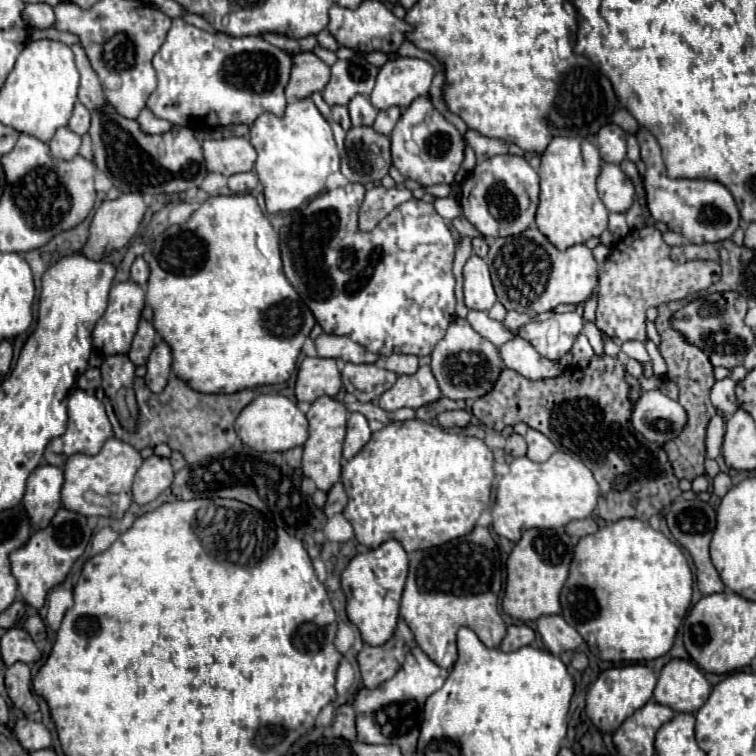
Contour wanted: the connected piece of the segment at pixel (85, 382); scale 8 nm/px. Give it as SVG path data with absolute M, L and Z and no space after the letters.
M89 368L85 374L77 378L76 385L79 388L85 388L87 392L95 392L101 388L101 372L99 368Z

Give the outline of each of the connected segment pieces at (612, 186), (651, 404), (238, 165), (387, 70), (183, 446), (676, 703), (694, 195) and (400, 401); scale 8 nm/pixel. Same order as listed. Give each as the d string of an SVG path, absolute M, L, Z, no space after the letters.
M603 164L597 178L597 190L609 212L625 214L635 200L633 182L623 174L617 164Z
M649 390L635 404L631 422L647 440L663 446L679 438L687 424L687 412L677 400L665 396L661 390Z
M221 138L203 142L205 162L209 172L219 172L223 176L249 172L255 166L257 152L247 138Z
M387 60L377 74L377 82L371 92L371 104L379 110L387 110L391 106L407 108L415 98L429 94L433 76L435 66L427 60Z
M171 376L167 388L161 394L139 396L139 406L149 404L149 412L151 414L139 416L139 428L137 428L135 434L127 434L127 442L131 446L135 446L137 450L143 450L147 446L155 448L157 444L165 442L171 450L181 452L183 458L187 460L187 464L197 464L203 458L221 454L221 452L225 452L225 450L229 450L233 446L233 442L237 440L237 434L235 434L235 428L233 428L235 418L239 416L239 410L243 410L243 406L247 406L247 402L251 402L253 398L255 398L253 390L241 390L241 392L235 392L235 394L201 394L201 392L191 390L183 380Z
M671 660L663 666L653 698L675 712L697 712L711 694L711 684L691 660Z
M641 128L637 132L637 142L641 146L641 160L647 168L645 192L649 216L657 222L665 222L673 232L681 232L683 238L691 244L723 242L731 238L739 226L739 210L731 192L723 184L713 180L669 180L655 136L649 130Z
M419 366L419 370L411 376L399 376L393 388L389 388L381 398L379 406L387 412L397 408L421 408L425 404L437 402L441 398L439 386L435 376L431 374L429 366Z

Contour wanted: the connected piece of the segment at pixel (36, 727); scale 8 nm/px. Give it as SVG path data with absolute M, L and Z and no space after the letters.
M19 718L13 726L13 732L27 752L51 746L51 732L41 722L33 722L29 718Z

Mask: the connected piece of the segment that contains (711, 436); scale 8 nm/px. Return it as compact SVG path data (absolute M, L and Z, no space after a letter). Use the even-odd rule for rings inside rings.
M713 416L707 428L707 458L717 458L723 448L723 434L725 434L725 420L723 416Z

